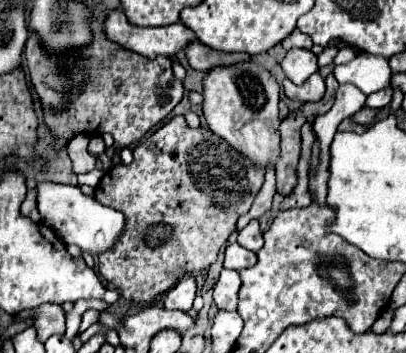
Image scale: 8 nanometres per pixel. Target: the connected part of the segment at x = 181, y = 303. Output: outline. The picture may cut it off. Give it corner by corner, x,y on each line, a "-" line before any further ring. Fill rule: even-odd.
191,276
183,278
177,282
175,288
171,288
167,294
165,294
165,308
167,310
183,310
183,312
189,312
193,308
193,300
195,300
195,294
197,294
197,284

